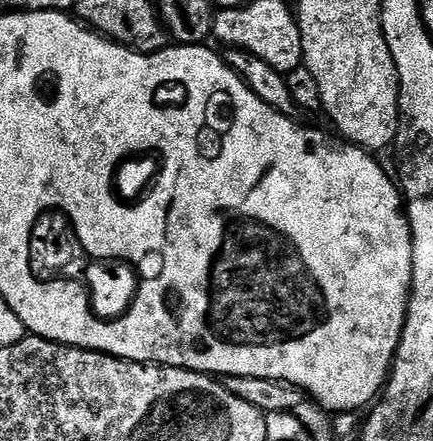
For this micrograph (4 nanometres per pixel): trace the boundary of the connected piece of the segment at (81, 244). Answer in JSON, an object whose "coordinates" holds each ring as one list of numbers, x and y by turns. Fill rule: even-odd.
{"coordinates":[[42,205,34,213,30,233,26,233,26,269,30,269,30,281,38,281,38,285,82,285,82,289,119,289,122,284,118,272,122,265,119,257,98,257,98,253,86,249,86,233,82,233,82,225,74,221,74,213,66,205],[98,273,106,273,114,281,106,281]]}

